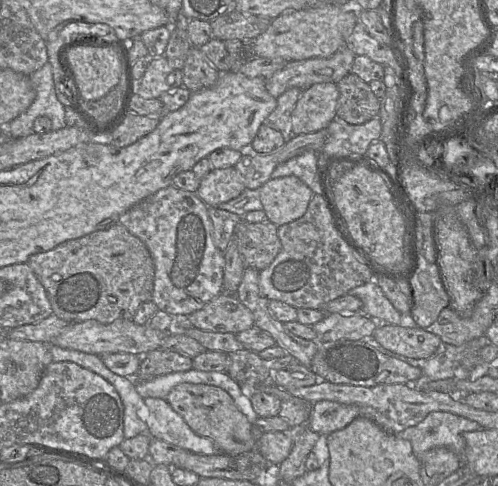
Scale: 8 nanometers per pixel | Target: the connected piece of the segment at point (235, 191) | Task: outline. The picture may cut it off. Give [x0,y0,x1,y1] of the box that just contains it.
[196,167,244,207]

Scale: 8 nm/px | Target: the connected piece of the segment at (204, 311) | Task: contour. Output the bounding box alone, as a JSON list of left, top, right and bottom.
[187,292,254,333]

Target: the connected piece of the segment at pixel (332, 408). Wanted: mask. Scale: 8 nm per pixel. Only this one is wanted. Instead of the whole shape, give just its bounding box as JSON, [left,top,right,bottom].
[307,400,359,436]

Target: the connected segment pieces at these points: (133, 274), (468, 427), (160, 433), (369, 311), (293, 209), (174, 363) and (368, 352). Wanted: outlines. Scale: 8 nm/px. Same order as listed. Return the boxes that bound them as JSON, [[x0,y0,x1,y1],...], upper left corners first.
[[27,222,155,324],[396,411,482,464],[144,398,220,456],[348,280,417,326],[259,177,314,226],[136,349,193,381],[310,340,423,387]]

